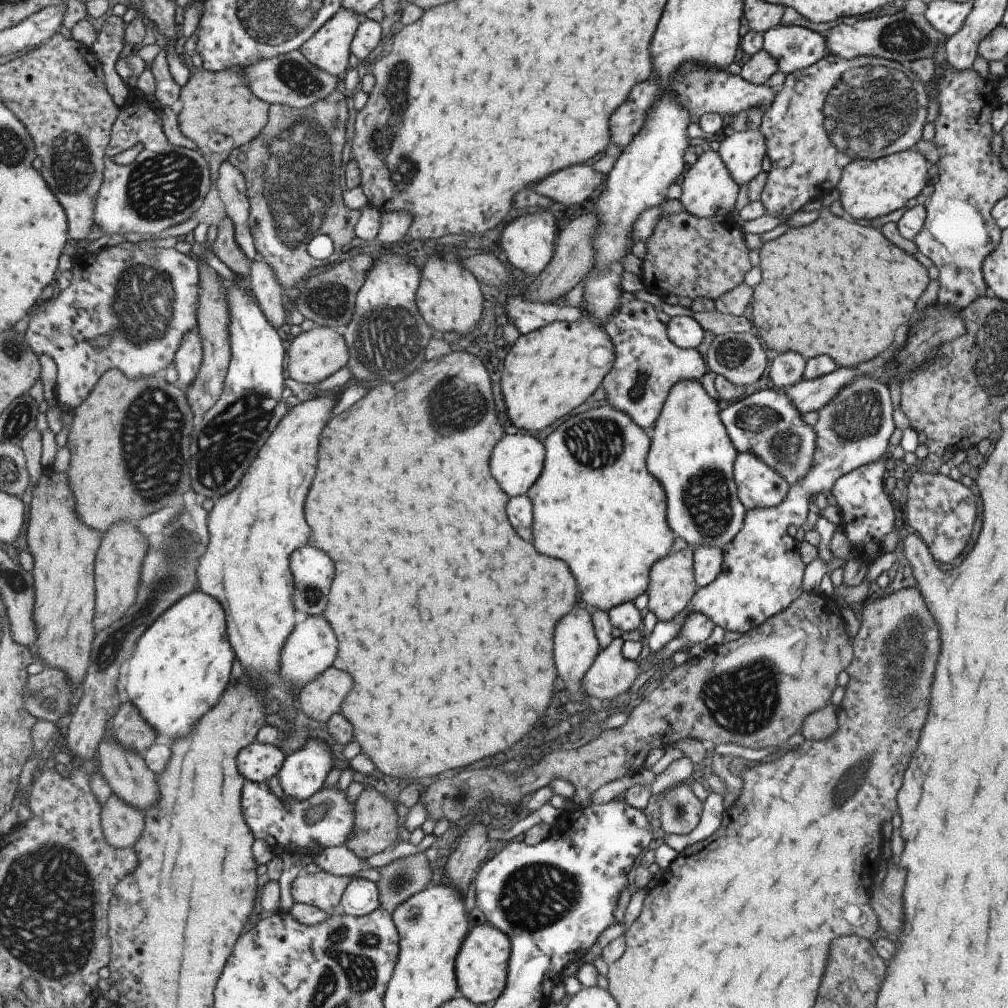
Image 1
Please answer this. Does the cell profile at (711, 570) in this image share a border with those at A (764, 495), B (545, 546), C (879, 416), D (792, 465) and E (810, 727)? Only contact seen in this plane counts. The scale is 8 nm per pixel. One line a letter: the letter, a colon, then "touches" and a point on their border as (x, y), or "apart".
A: apart
B: apart
C: touches (718, 571)
D: apart
E: apart

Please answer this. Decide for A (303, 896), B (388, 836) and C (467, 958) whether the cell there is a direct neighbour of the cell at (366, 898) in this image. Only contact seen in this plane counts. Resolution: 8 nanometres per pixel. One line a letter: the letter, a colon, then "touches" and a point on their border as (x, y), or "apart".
A: touches (342, 896)
B: apart
C: apart

